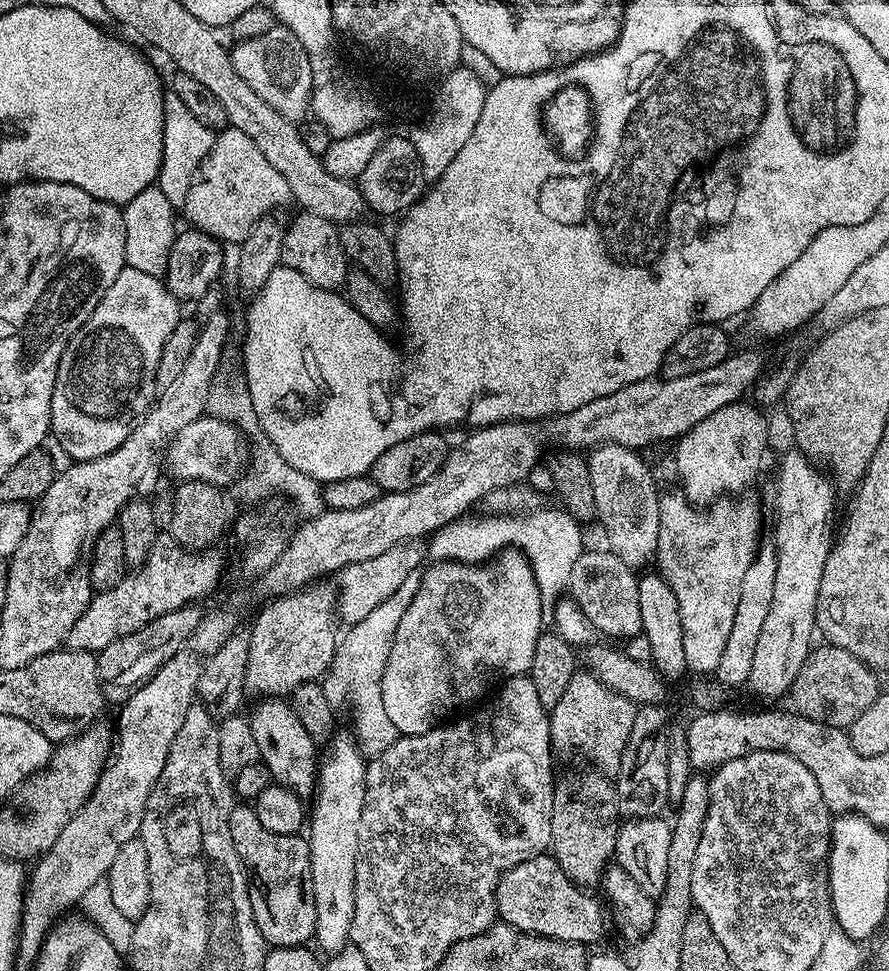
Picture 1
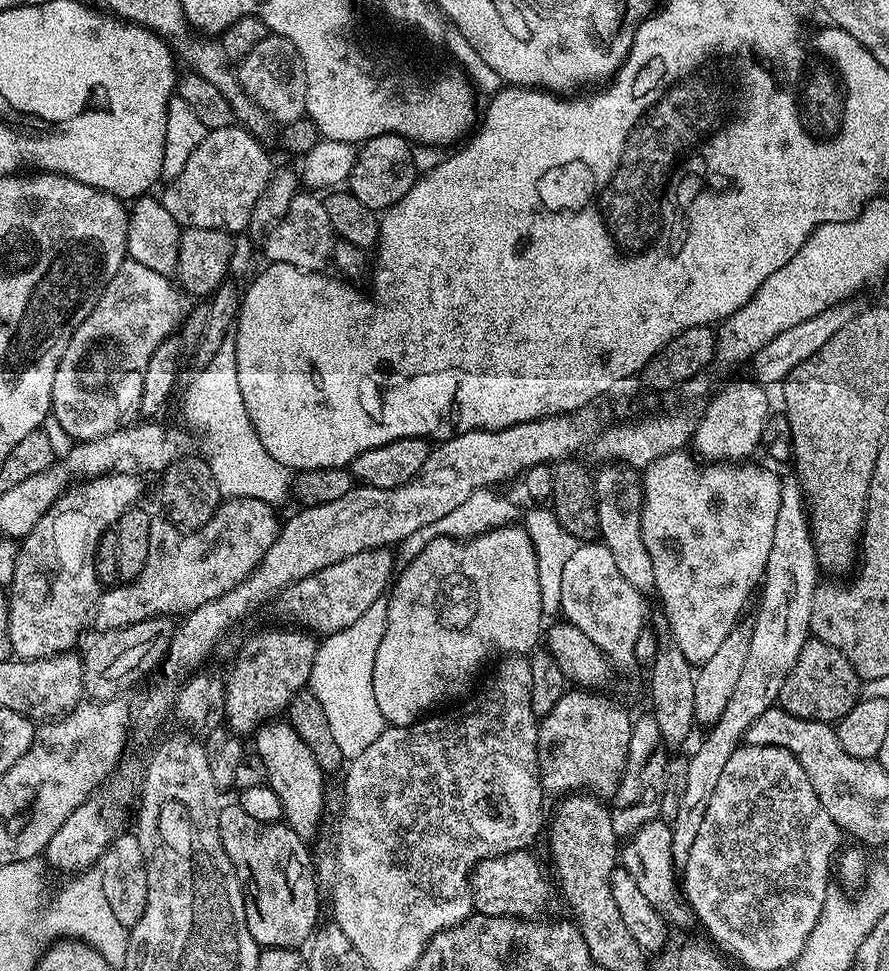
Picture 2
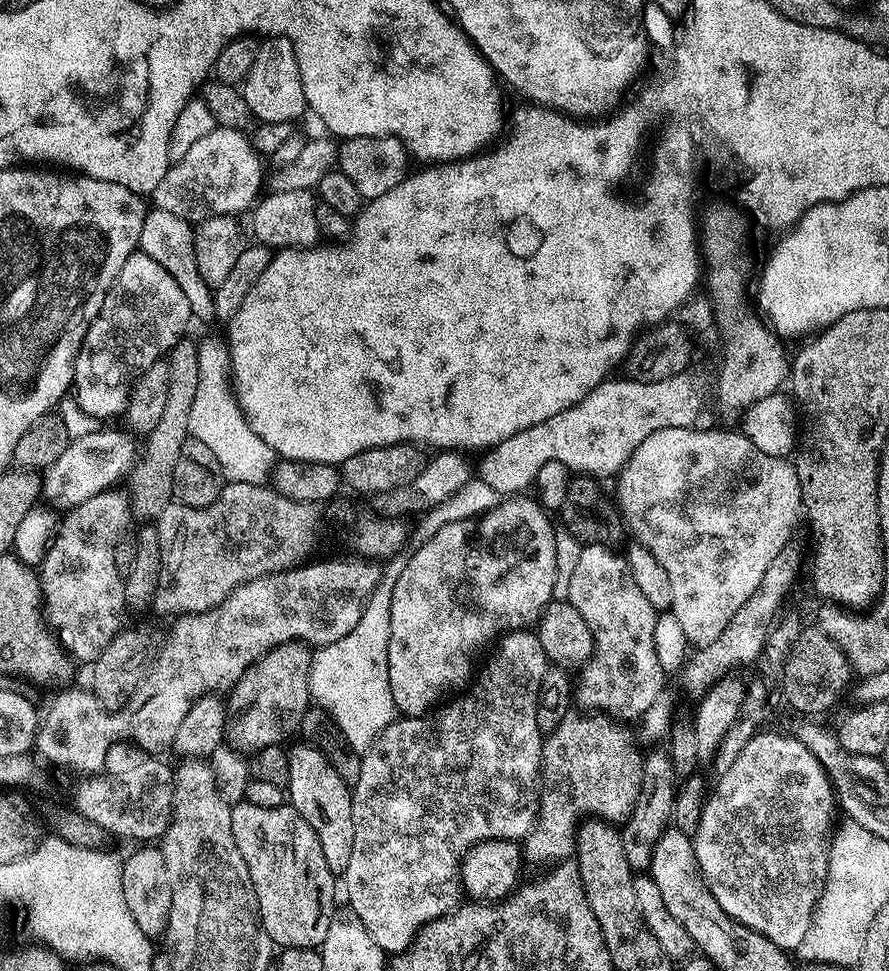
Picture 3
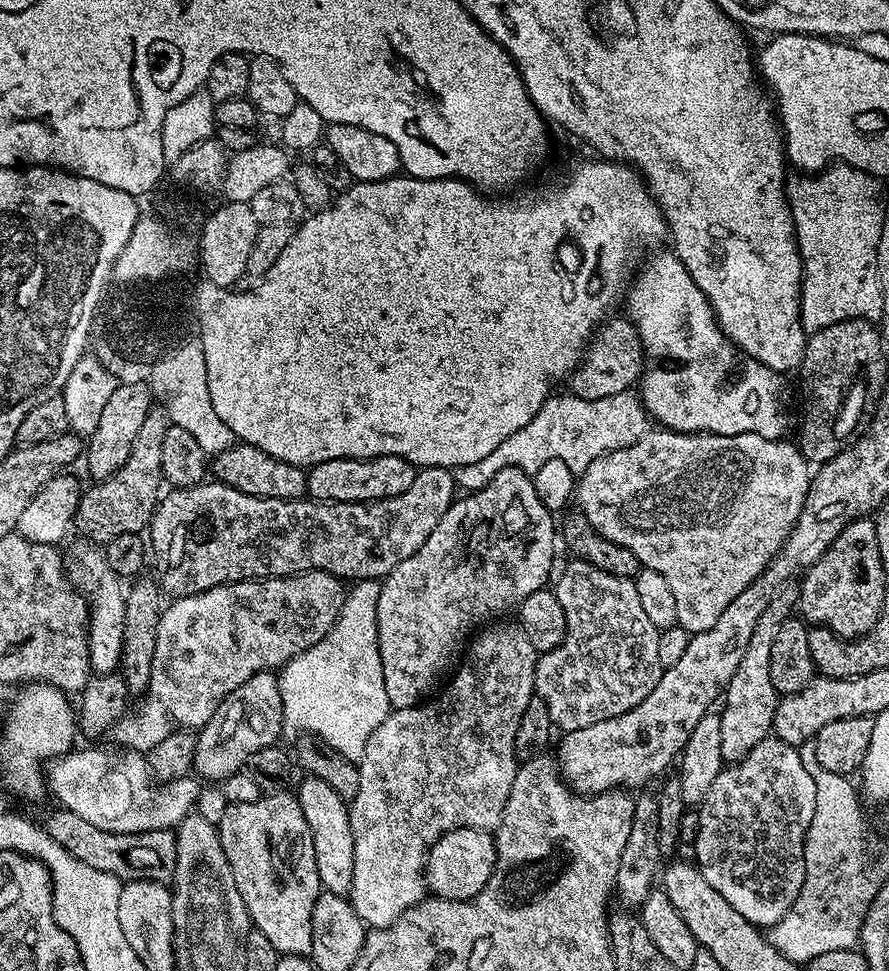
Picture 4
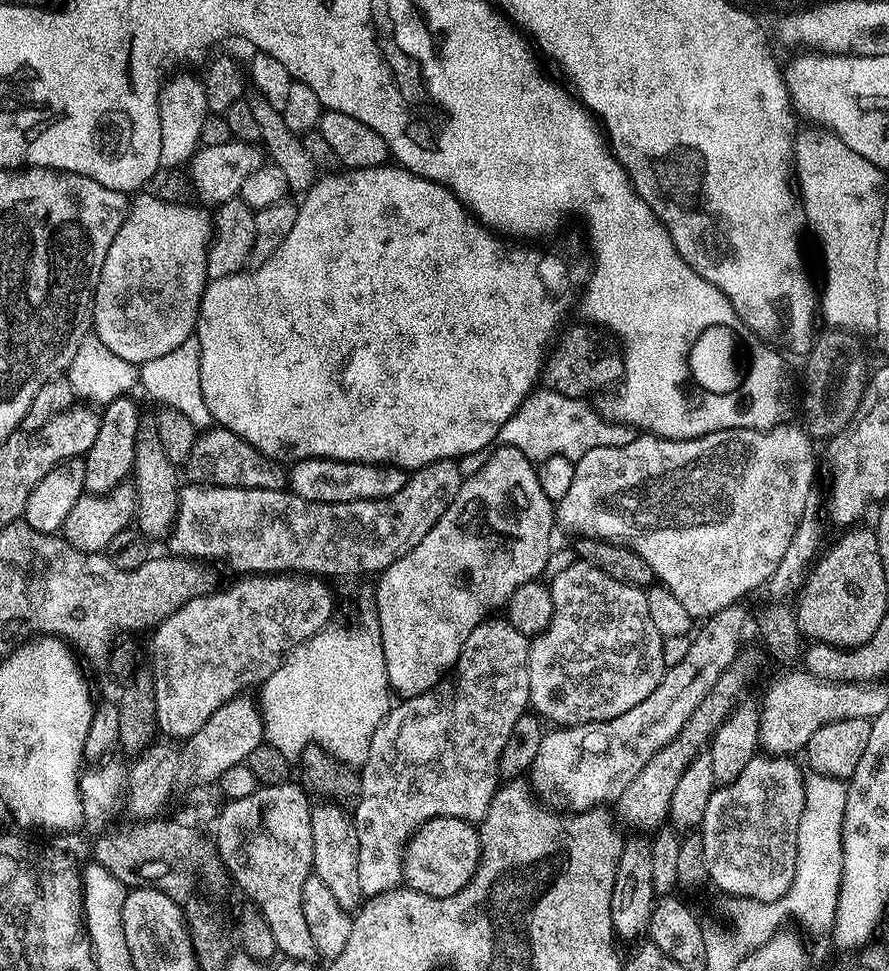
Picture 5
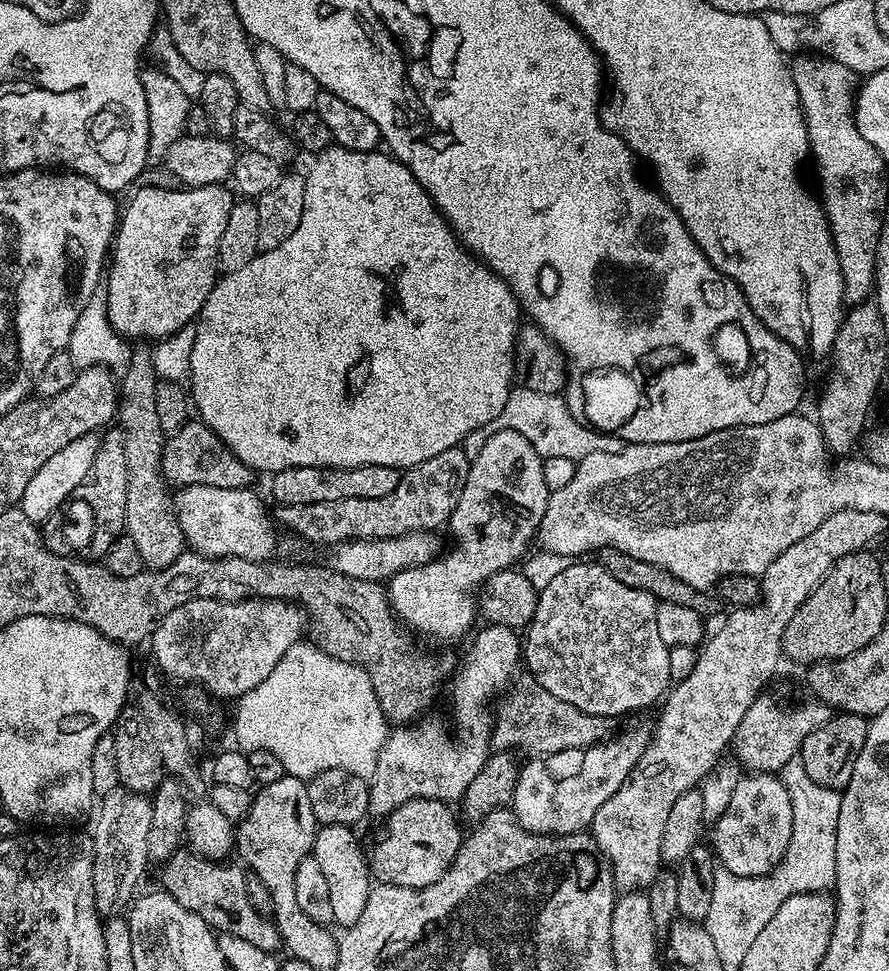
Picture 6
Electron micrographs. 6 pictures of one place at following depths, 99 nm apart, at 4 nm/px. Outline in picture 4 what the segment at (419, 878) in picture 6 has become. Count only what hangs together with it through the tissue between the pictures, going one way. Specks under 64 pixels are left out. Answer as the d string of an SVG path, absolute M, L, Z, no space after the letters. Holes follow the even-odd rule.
M455 828L437 838L428 850L428 858L424 862L427 891L442 900L469 900L486 886L495 865L496 841L491 831Z

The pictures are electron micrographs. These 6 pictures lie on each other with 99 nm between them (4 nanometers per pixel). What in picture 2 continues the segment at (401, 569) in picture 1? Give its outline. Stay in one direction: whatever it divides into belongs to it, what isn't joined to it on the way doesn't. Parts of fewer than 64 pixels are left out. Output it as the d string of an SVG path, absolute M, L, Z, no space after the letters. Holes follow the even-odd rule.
M391 547L362 550L362 554L350 554L350 558L334 562L334 566L326 566L289 584L274 600L277 614L284 619L281 621L313 634L344 632L354 626L354 622L358 622L362 614L366 614L366 610L389 591L397 571L392 552Z

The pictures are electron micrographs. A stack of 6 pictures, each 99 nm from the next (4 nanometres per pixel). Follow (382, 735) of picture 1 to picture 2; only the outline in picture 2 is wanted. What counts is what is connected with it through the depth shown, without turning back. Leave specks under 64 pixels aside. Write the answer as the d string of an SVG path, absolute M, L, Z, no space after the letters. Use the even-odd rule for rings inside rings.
M382 598L374 602L374 606L370 606L370 610L366 610L366 614L362 614L362 618L354 622L354 626L350 626L344 632L325 635L316 649L310 691L322 702L322 708L330 718L330 730L333 731L334 739L338 742L338 750L342 750L342 754L349 761L358 759L365 750L369 749L386 727L382 710L378 708L378 698L374 696L374 664L387 625L388 600Z

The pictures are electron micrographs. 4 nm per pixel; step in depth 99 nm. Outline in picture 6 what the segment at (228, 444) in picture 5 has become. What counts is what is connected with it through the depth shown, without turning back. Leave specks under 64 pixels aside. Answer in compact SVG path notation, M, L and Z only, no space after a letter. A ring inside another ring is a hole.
M199 418L189 419L164 441L160 472L169 485L176 488L186 486L218 486L221 490L252 488L254 473L238 454L234 454Z

